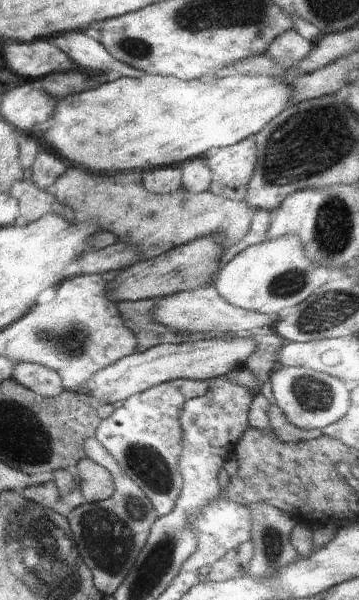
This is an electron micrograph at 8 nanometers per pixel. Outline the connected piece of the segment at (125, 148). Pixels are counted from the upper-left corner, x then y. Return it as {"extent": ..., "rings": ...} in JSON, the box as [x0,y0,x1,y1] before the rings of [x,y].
{"extent":[45,75,295,171],"rings":[[[143,75],[141,79],[117,79],[97,85],[79,95],[71,95],[59,101],[55,111],[55,127],[45,133],[57,153],[65,159],[79,163],[91,171],[143,171],[153,167],[169,167],[193,157],[201,157],[213,147],[227,147],[243,141],[245,137],[261,131],[273,117],[285,111],[293,103],[295,89],[283,83],[281,77],[263,75],[237,75],[217,77],[211,83],[203,81],[179,81],[163,75]]]}

